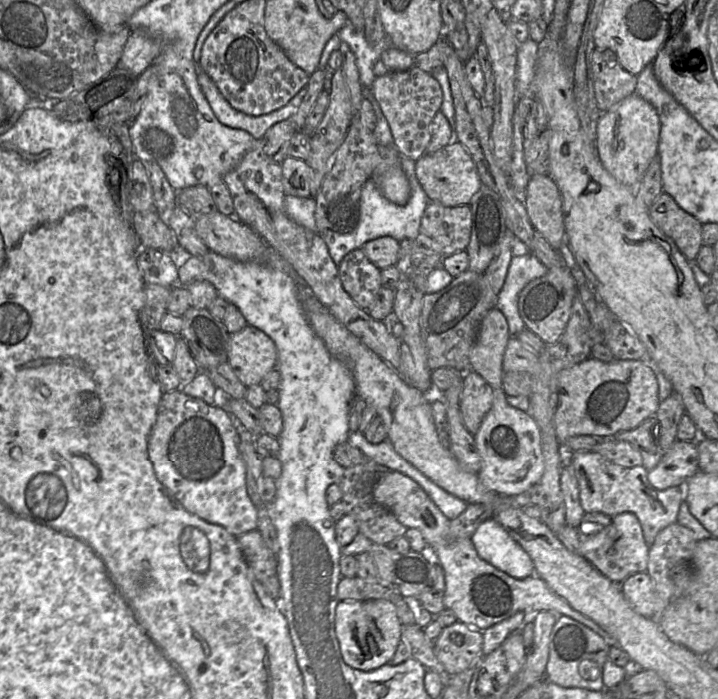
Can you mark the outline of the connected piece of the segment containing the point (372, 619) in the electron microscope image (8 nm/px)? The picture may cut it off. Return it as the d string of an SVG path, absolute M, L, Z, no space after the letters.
M343 600L335 609L335 633L344 662L362 671L388 664L400 642L402 624L395 604L389 600Z

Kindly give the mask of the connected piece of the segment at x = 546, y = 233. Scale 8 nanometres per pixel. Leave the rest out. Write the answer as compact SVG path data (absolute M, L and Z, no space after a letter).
M547 174L531 177L524 201L531 224L550 244L560 251L565 242L561 193Z

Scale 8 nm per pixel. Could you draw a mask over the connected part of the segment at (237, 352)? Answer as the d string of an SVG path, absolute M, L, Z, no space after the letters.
M246 325L229 335L228 363L238 379L248 388L258 385L273 369L276 369L278 352L271 338L258 328Z

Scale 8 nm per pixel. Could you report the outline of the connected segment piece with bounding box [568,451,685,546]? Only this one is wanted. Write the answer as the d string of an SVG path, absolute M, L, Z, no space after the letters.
M596 451L568 453L568 461L575 471L580 503L585 513L603 513L608 516L633 513L640 522L648 546L652 545L662 529L677 522L680 504L685 500L684 486L657 490L649 483L648 471L643 466L623 467Z

